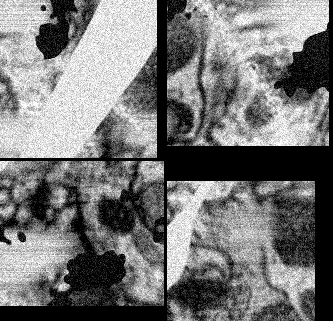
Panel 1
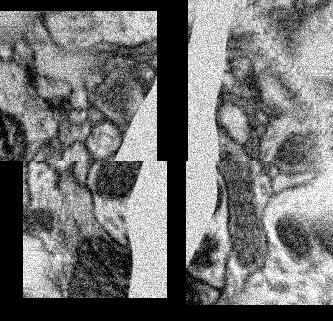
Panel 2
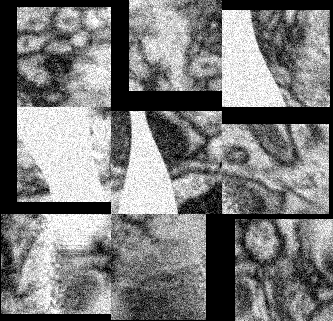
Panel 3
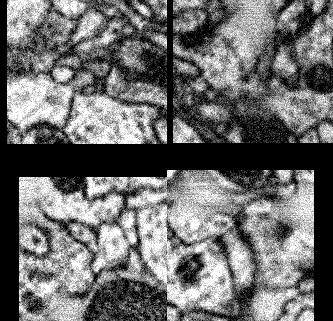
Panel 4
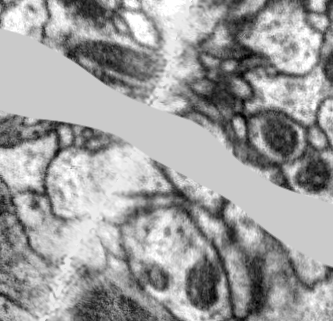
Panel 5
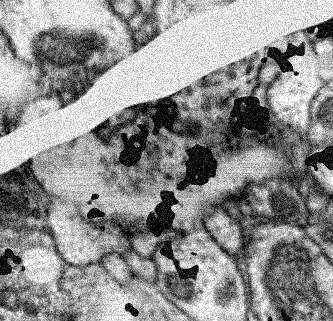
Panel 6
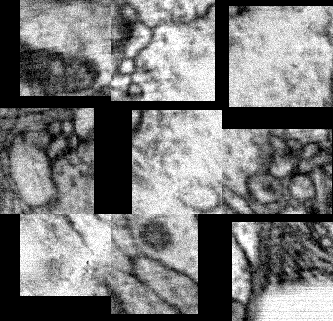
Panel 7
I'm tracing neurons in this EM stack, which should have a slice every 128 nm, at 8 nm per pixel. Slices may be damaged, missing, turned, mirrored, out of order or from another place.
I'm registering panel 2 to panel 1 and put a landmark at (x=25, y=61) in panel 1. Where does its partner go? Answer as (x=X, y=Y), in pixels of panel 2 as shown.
(x=27, y=89)

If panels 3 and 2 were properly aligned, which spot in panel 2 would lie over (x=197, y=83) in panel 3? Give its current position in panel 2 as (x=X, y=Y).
(x=79, y=123)

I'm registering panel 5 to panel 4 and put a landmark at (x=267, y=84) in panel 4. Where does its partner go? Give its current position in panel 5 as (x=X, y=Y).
(x=275, y=68)

